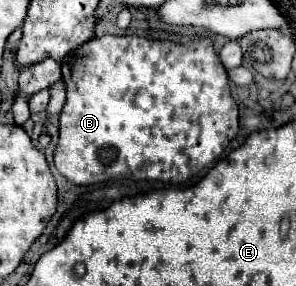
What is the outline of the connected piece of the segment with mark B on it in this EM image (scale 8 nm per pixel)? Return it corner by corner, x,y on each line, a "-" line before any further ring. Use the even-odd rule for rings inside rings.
134,34
92,38
64,58
62,76
66,80
68,100
60,114
60,140
58,140
58,146
54,152
54,166
72,184
86,186
86,184
106,182
106,180
112,180
118,176
136,176
138,180
160,180
160,182
180,184
180,182
186,182
188,178
192,178
194,174
198,174
210,162
214,162
224,152
224,148
230,144
230,140
238,134
238,104
230,94
226,68
222,66
220,58
214,50
214,42
210,38
202,38
192,44
178,44
178,42
144,38
144,36
134,36

